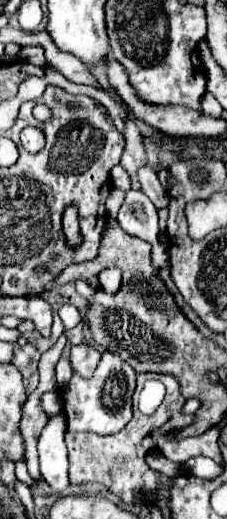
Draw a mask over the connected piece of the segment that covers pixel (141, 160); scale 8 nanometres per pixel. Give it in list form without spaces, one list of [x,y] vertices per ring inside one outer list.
[[[133,121],[125,123],[125,141],[127,141],[127,145],[125,145],[125,151],[121,157],[121,165],[127,167],[129,175],[135,175],[135,191],[141,191],[137,171],[147,165],[147,155],[143,149],[143,135],[139,133],[139,129]]]

